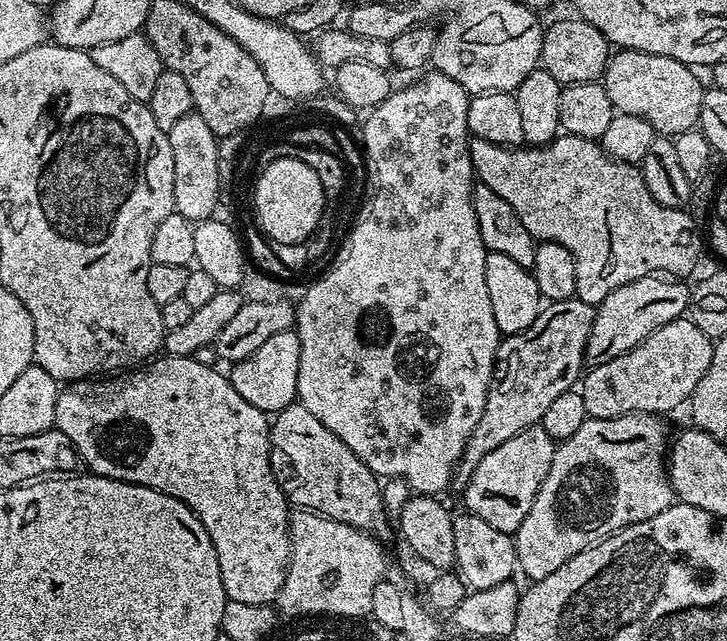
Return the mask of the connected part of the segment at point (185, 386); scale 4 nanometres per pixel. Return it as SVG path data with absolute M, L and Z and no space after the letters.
M164 354L129 371L127 376L128 380L116 380L120 378L77 380L61 387L56 407L55 427L62 434L66 434L66 438L70 438L70 442L76 448L77 457L83 463L84 460L88 463L87 471L89 473L105 476L111 480L130 482L138 486L150 486L154 490L165 492L181 500L195 514L198 522L202 522L202 526L206 526L206 534L210 534L210 538L214 542L225 597L234 602L271 605L279 591L282 590L283 580L287 578L288 562L291 558L291 534L289 532L290 505L284 496L284 491L280 489L274 478L272 464L268 460L268 454L272 450L269 417L262 410L258 410L258 406L250 406L250 402L246 402L246 398L242 398L242 394L238 394L238 390L234 390L231 379L225 373L223 376L218 369L203 364L196 356Z

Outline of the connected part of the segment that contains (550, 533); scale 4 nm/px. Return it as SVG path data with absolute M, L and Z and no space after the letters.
M631 412L625 416L605 420L589 418L582 422L582 426L576 433L570 434L570 438L559 441L554 454L554 462L550 462L550 474L546 474L546 482L542 482L542 490L538 490L538 498L534 498L534 506L530 506L530 514L526 514L522 526L518 526L518 530L514 534L516 563L519 571L528 575L529 581L541 580L546 578L546 574L554 574L554 570L558 570L558 566L570 562L570 558L574 558L574 554L582 554L582 550L594 546L599 540L604 540L608 536L614 535L615 532L622 531L623 528L628 528L638 522L646 522L646 518L654 518L654 514L662 514L662 510L666 510L674 503L674 485L670 479L669 469L666 467L666 453L670 448L670 436L668 440L668 428L664 425L664 420L663 415L654 412Z

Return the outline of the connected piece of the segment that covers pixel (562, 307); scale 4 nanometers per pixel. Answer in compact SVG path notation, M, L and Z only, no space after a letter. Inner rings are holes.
M575 298L554 300L541 307L538 318L534 318L534 322L530 322L530 326L526 326L526 330L513 336L504 336L501 339L500 349L496 351L496 368L492 371L492 388L488 392L486 406L482 410L482 418L478 418L478 426L474 426L474 434L470 434L460 463L456 465L454 480L457 485L467 484L470 474L474 474L478 462L482 462L482 458L486 458L486 454L490 454L490 450L502 446L502 442L514 438L514 434L522 434L522 430L533 428L539 424L542 414L546 414L546 409L561 394L571 392L577 387L586 368L584 351L595 318L596 308L593 305Z

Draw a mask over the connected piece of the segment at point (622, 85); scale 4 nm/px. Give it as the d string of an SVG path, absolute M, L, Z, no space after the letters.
M626 48L609 55L602 83L617 113L642 118L650 122L652 129L659 135L675 138L683 132L693 131L700 123L706 88L700 85L699 78L692 72L695 71L689 65L674 58Z

